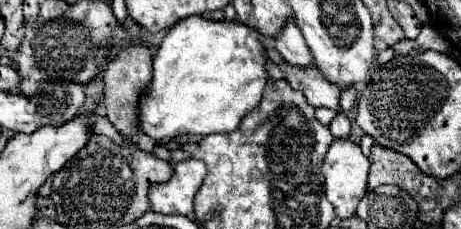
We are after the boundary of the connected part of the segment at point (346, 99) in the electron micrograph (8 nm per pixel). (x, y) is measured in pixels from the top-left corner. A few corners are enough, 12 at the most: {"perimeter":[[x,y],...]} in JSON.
{"perimeter":[[354,87],[340,94],[341,110],[347,112],[356,105]]}

